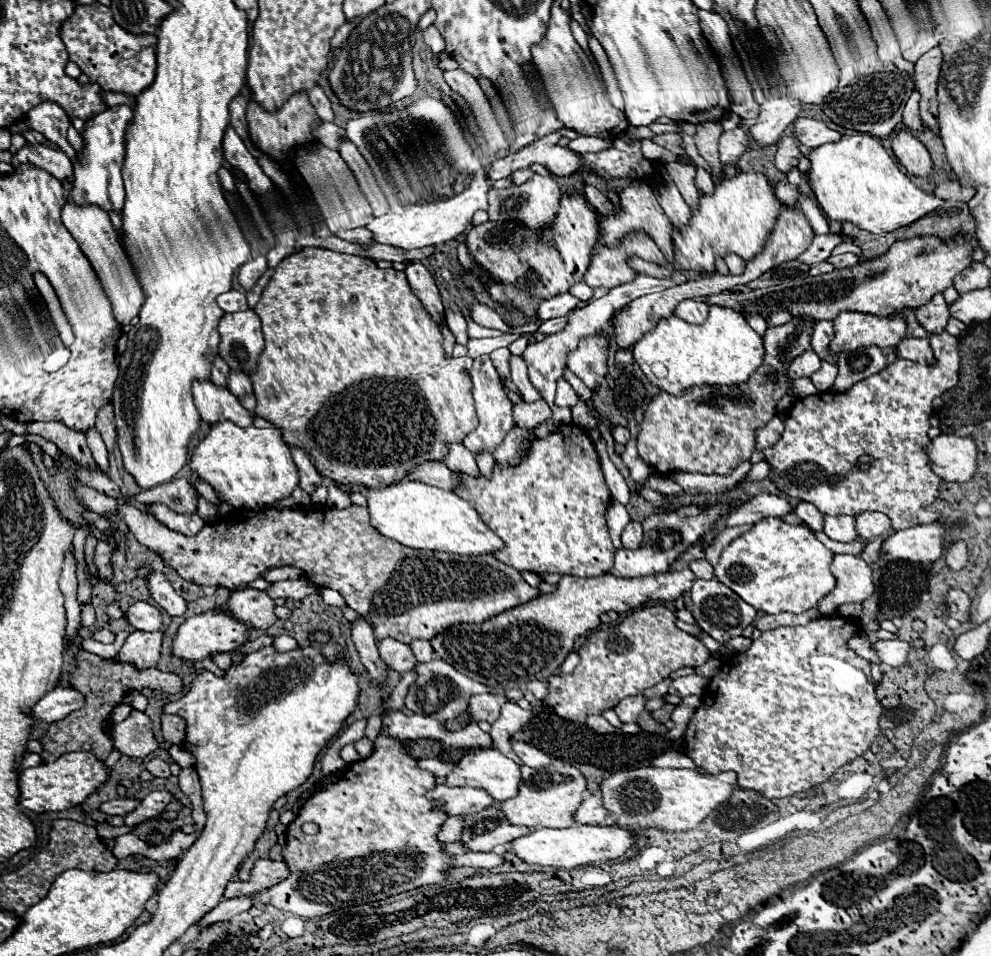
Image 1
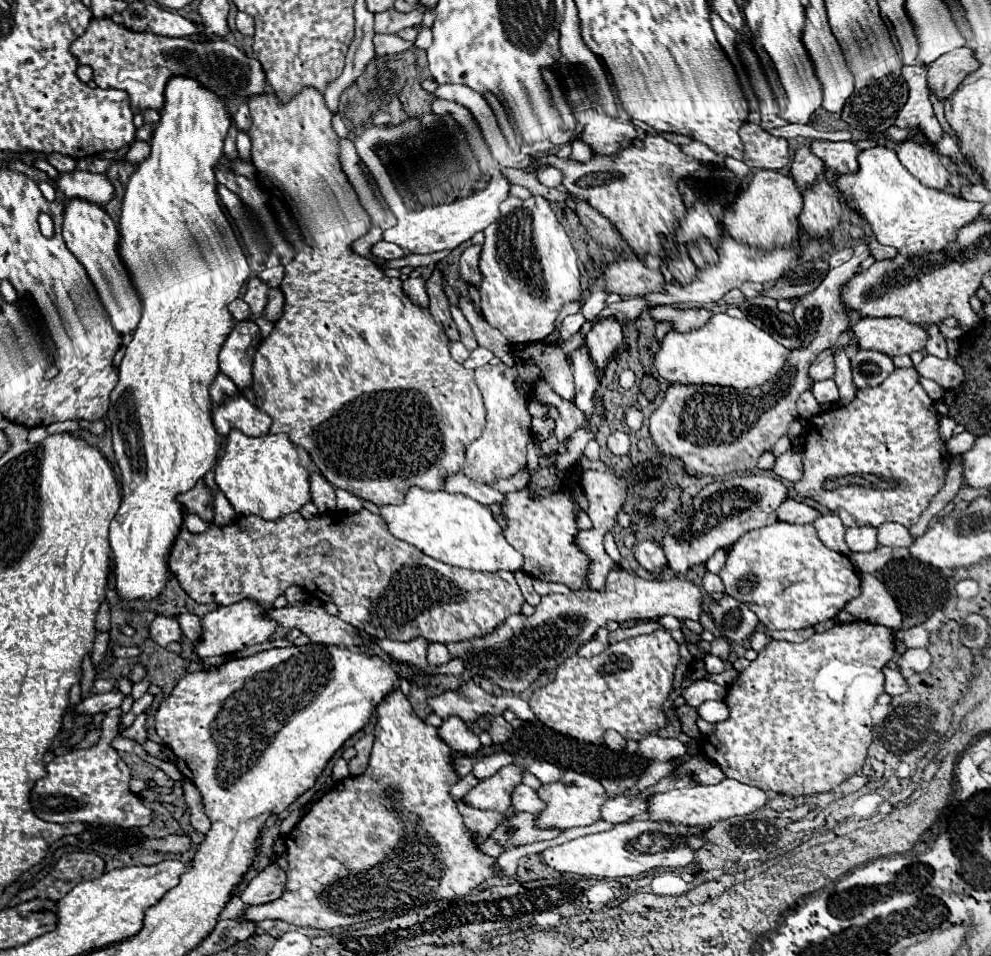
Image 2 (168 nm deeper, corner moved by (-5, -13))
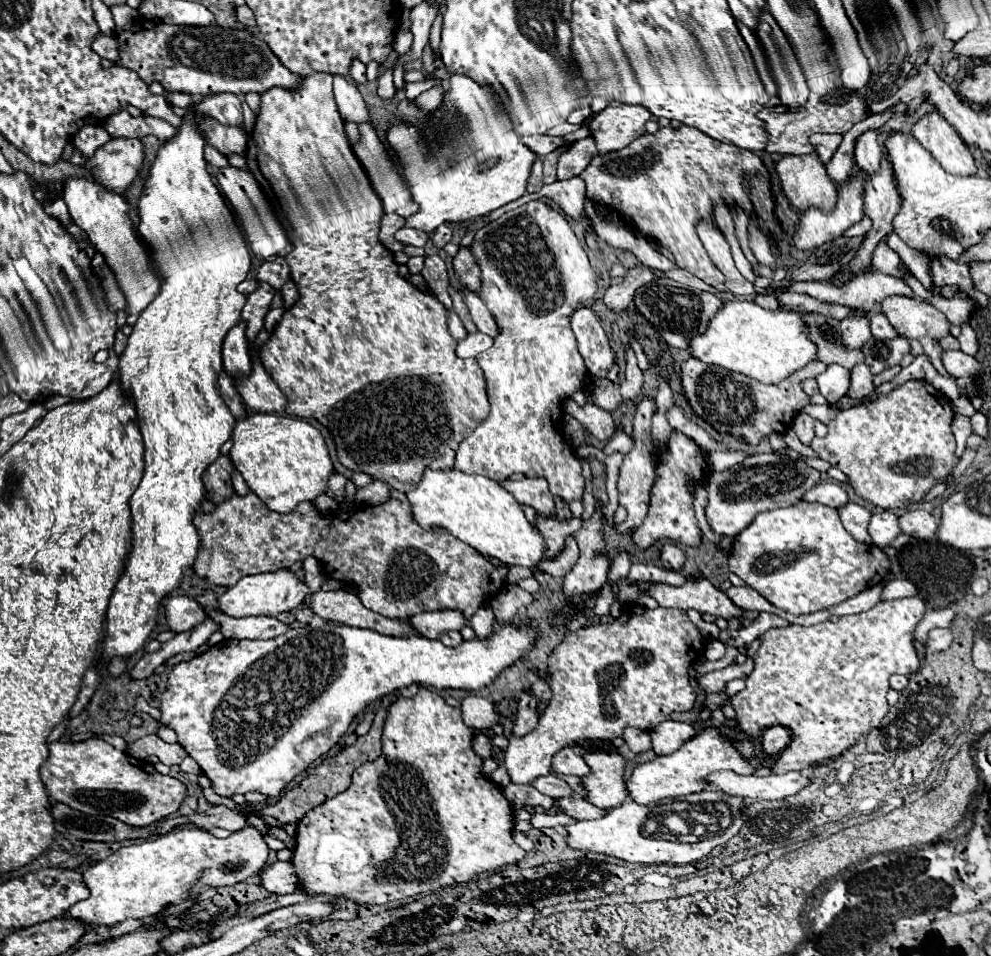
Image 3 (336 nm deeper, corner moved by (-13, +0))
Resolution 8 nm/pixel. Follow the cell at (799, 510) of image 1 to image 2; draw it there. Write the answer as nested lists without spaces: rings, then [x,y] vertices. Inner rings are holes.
[[[825,514],[825,516],[817,518],[817,520],[813,522],[813,526],[817,528],[819,538],[823,540],[825,546],[829,546],[831,550],[837,550],[837,552],[841,552],[841,554],[845,554],[845,556],[851,554],[849,546],[845,544],[845,530],[847,530],[847,528],[845,528],[845,524],[841,522],[839,516],[835,516],[835,514]]]

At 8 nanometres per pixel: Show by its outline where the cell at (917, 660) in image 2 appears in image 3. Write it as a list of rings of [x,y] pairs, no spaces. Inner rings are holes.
[[[933,629],[927,637],[925,649],[927,651],[945,651],[945,649],[949,649],[951,641],[953,641],[951,629]]]

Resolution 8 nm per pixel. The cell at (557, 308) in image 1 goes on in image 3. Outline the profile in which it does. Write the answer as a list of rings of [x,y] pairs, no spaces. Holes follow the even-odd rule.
[[[581,307],[571,315],[571,329],[577,339],[579,353],[585,361],[587,373],[595,379],[607,377],[613,365],[613,351],[601,327],[599,317],[589,307]]]

